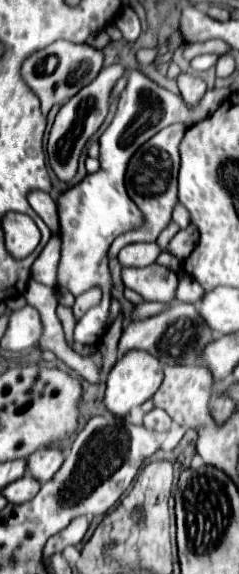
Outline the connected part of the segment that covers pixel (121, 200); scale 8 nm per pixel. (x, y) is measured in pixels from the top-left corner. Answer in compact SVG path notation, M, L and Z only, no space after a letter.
M127 70L127 86L119 96L117 112L111 124L107 126L107 130L99 138L101 168L95 174L87 174L85 180L63 192L57 200L59 224L63 236L63 264L59 264L61 240L57 234L53 234L49 244L43 248L43 252L33 262L31 268L31 278L41 284L57 284L57 268L59 268L59 286L69 288L75 297L81 296L91 288L101 288L102 297L99 304L89 308L87 314L83 314L83 318L75 326L75 342L93 346L98 340L100 343L103 334L107 332L112 299L112 280L108 266L109 246L119 234L137 228L141 224L141 212L139 208L135 208L135 204L131 204L123 184L129 158L135 154L135 150L141 144L145 144L165 126L173 122L191 126L197 124L197 120L211 116L211 112L215 112L215 108L209 90L199 102L199 106L189 110L179 94L159 88L139 70Z

